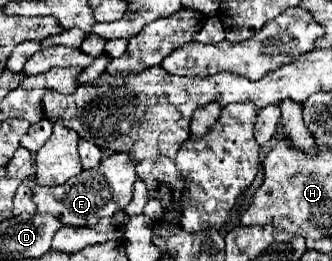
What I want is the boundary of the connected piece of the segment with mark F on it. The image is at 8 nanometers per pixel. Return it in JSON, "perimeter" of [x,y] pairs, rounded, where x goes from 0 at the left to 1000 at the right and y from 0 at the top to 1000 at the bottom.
{"perimeter":[[[346,582],[292,644],[250,651],[238,674],[208,682],[184,713],[105,713],[99,774],[111,812],[166,828],[190,866],[286,866],[304,835],[340,828],[395,774],[401,697],[413,682],[407,636],[389,636],[377,613],[395,613],[383,582]]]}

